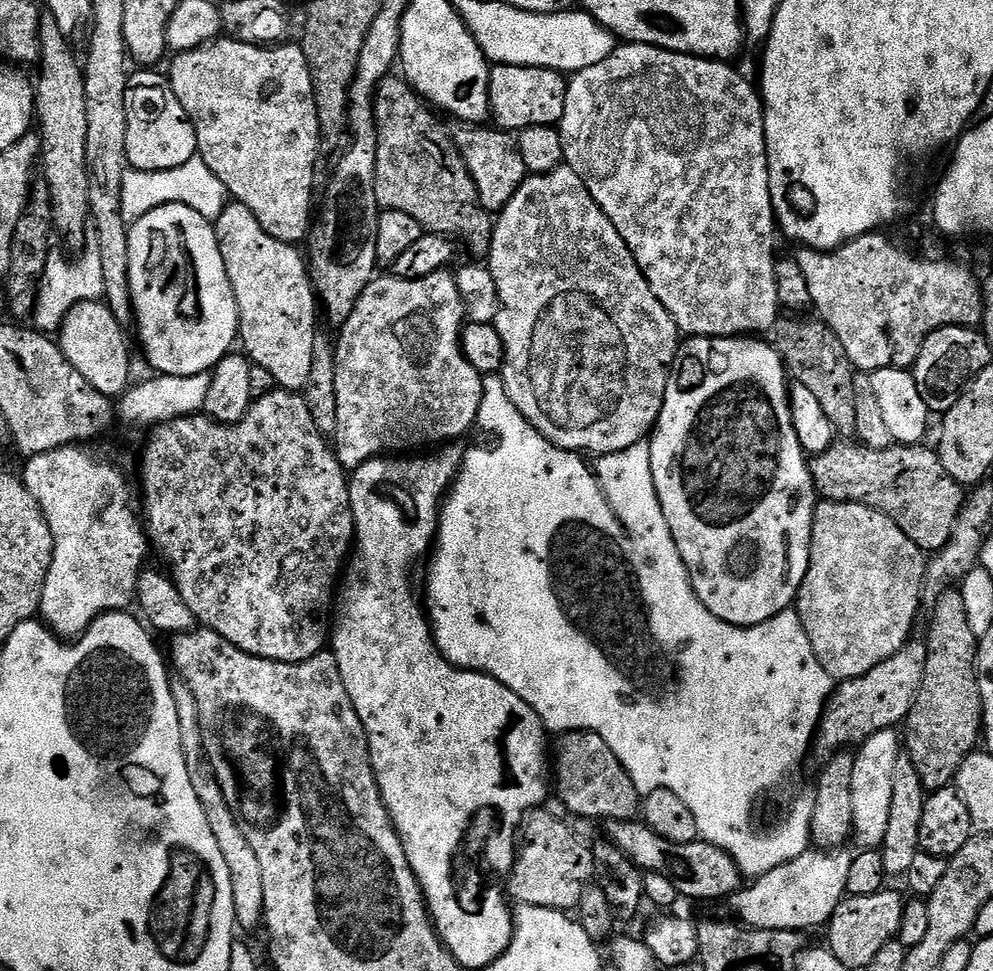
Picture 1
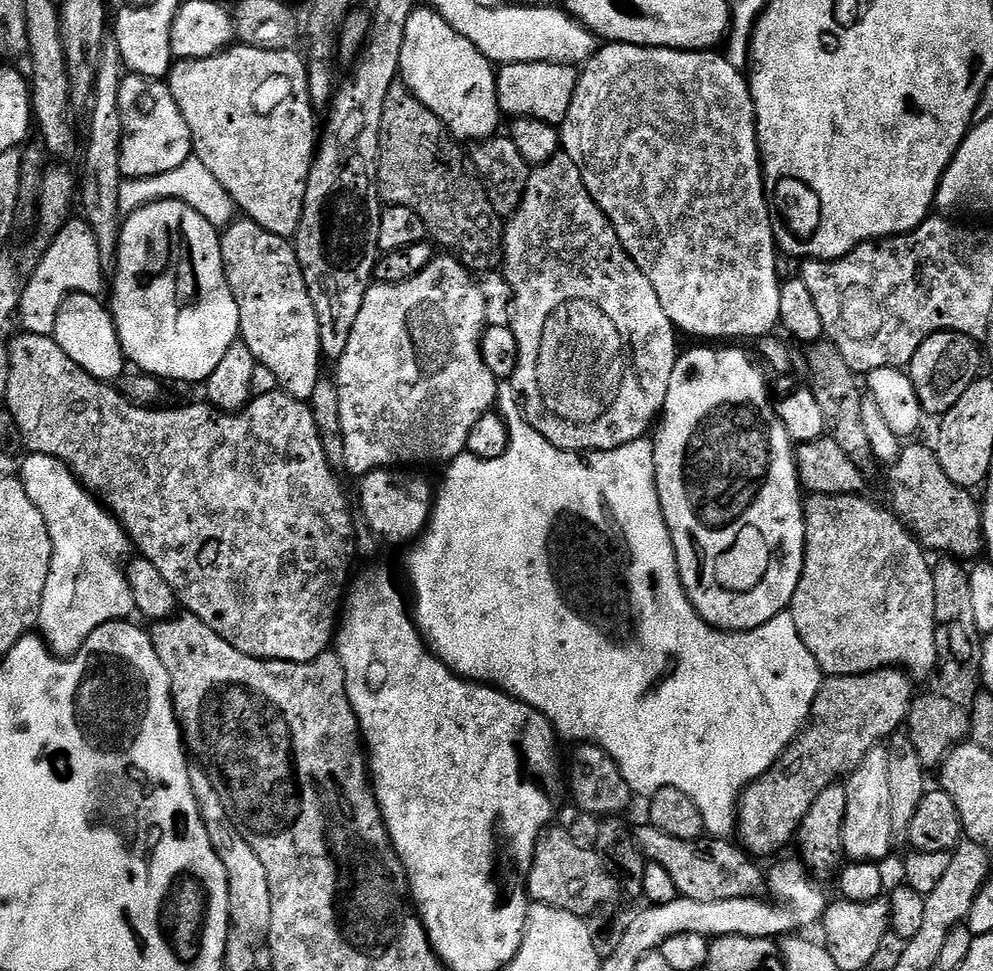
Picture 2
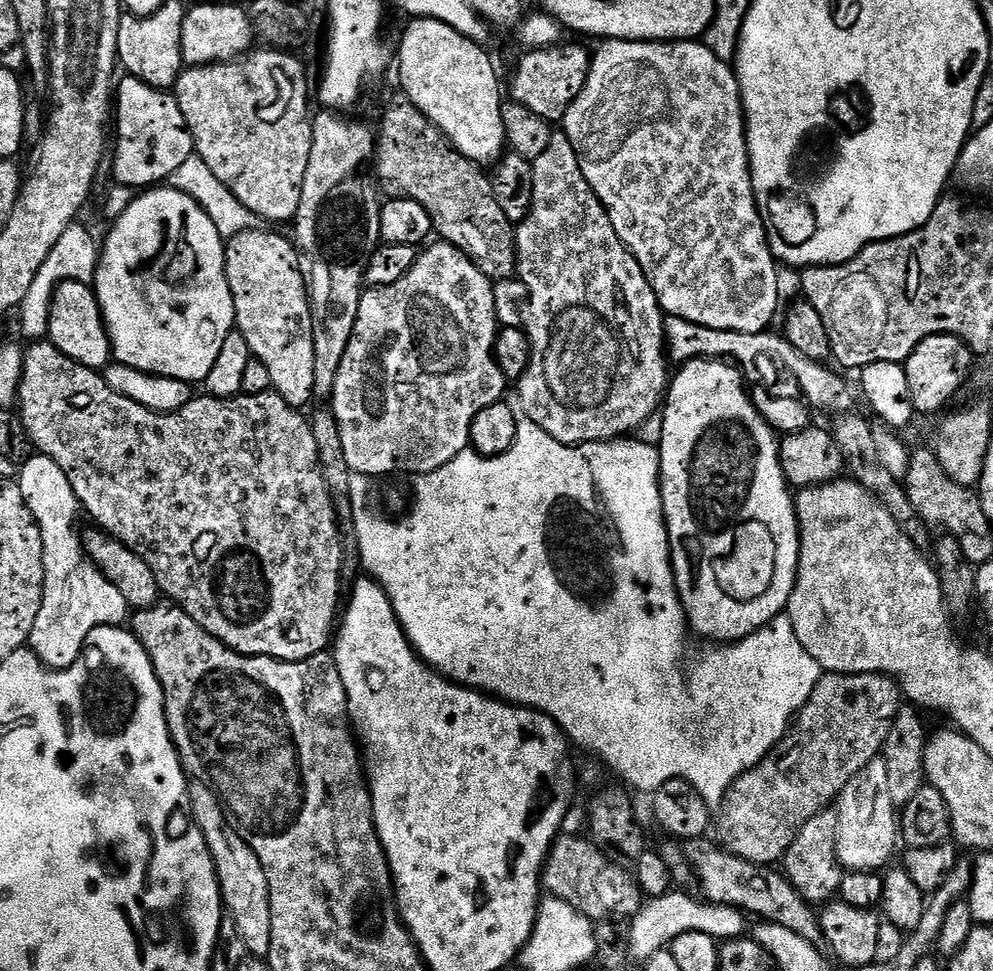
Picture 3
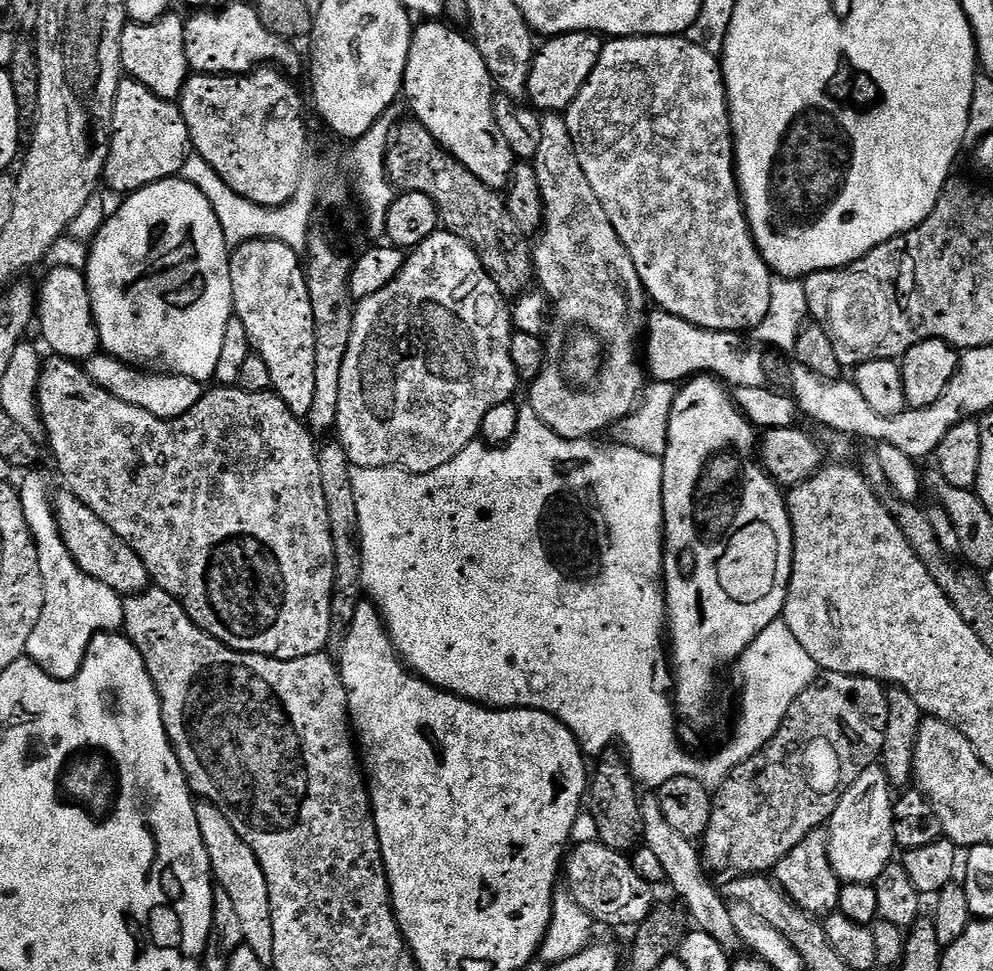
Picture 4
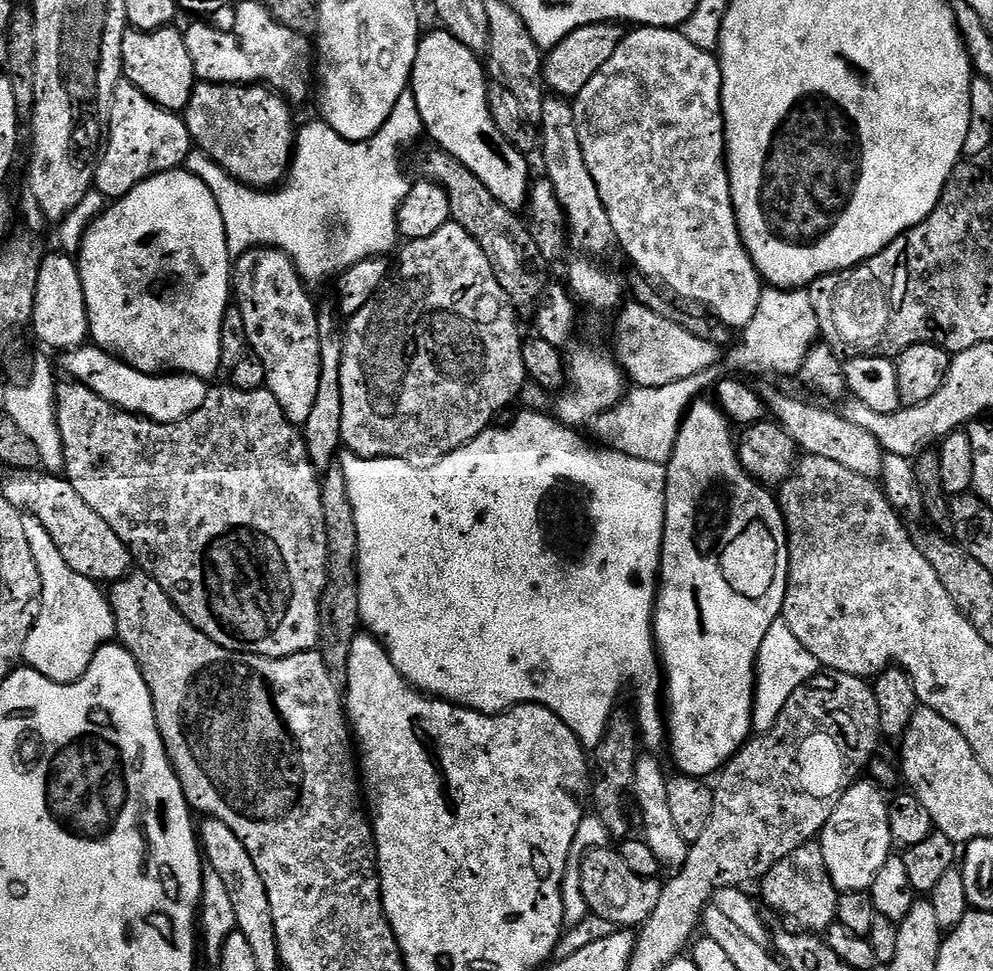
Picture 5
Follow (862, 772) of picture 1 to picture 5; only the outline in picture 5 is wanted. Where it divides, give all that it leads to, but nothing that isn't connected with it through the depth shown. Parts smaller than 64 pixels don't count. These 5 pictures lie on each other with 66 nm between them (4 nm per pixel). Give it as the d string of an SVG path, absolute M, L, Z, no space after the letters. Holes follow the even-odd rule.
M868 778L861 784L849 783L847 790L840 794L834 814L830 814L830 822L826 822L819 834L818 843L822 858L826 858L826 870L839 893L868 892L886 858L893 855L888 817L889 797L884 796L884 792L881 785Z

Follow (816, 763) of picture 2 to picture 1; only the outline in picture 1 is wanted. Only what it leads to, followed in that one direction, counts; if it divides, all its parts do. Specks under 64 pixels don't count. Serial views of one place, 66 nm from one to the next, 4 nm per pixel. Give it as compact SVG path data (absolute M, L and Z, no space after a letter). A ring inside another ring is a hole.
M909 640L901 652L874 666L874 670L853 680L841 680L835 685L814 737L817 749L848 750L866 743L871 736L878 734L878 730L903 725L922 686L922 674L928 657L927 643L920 641L919 644L918 640Z

